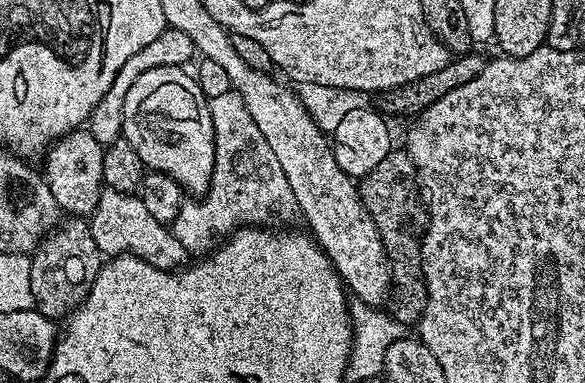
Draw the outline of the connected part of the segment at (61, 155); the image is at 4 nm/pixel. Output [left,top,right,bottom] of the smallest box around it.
[45,130,105,218]

